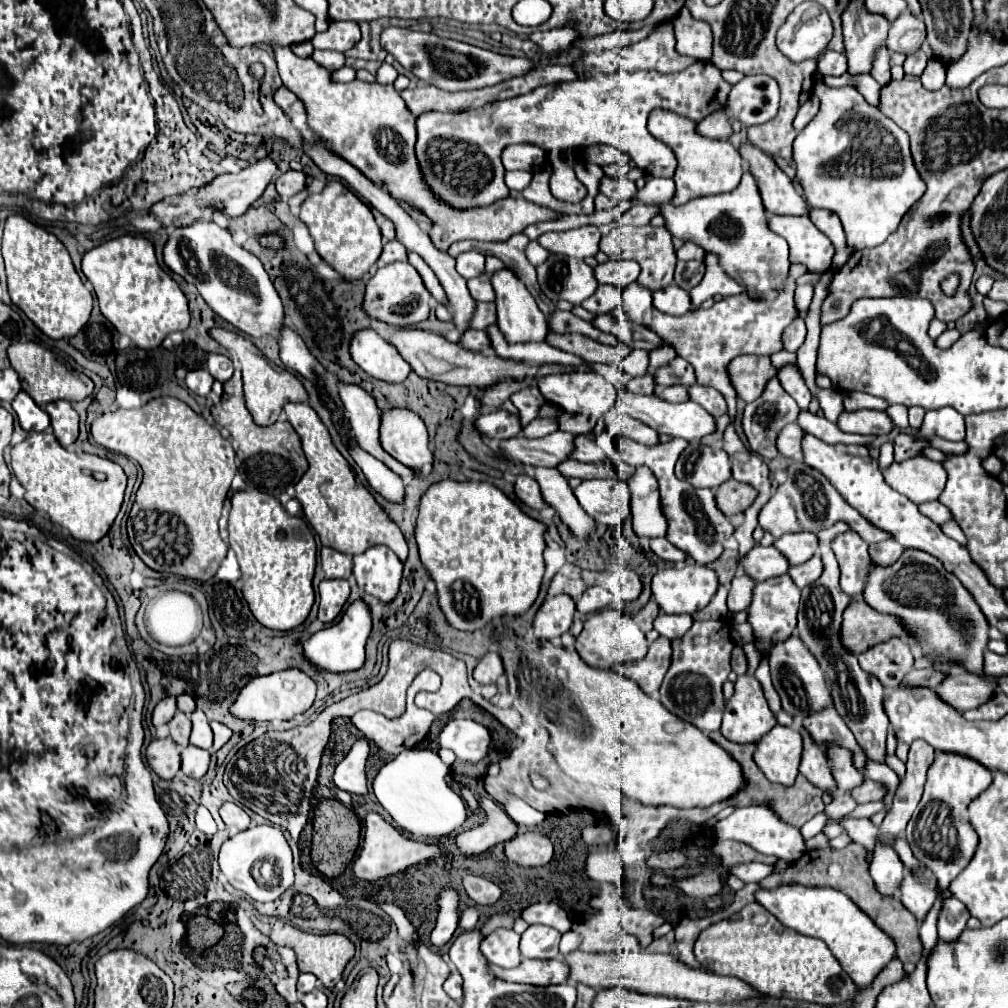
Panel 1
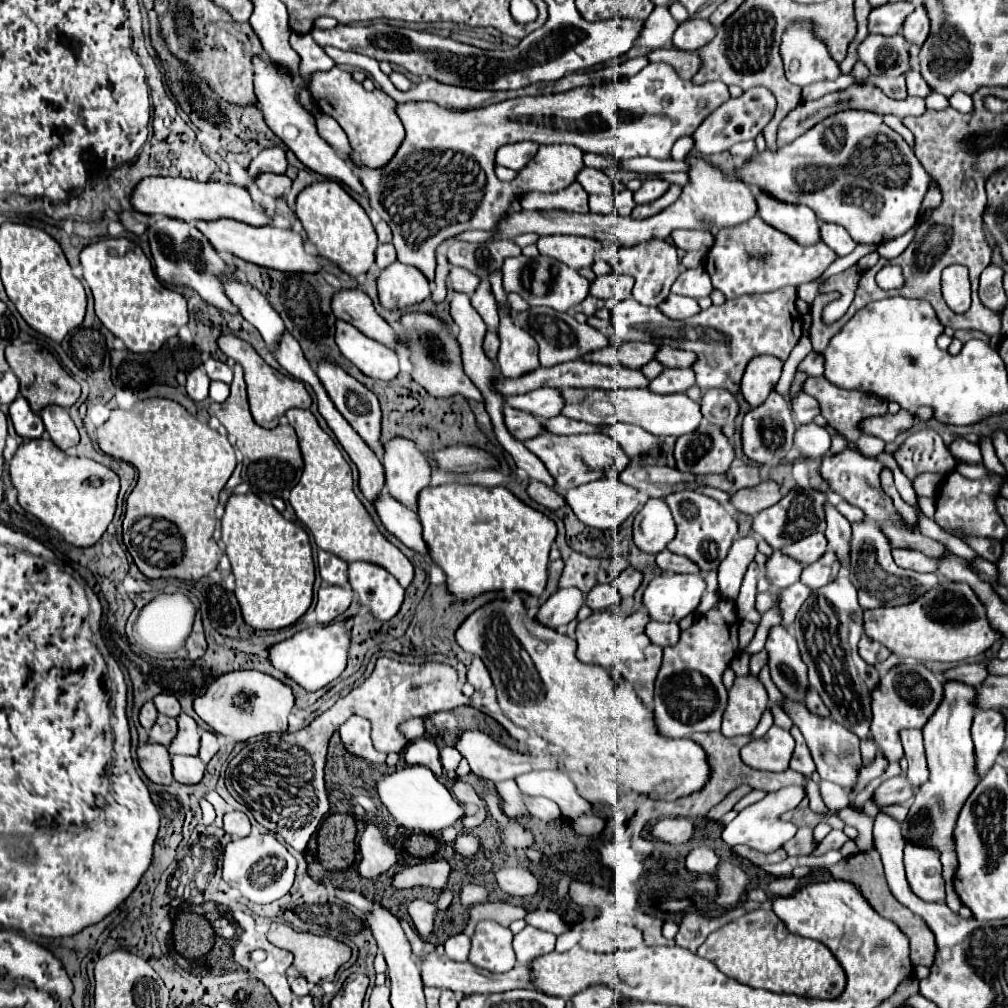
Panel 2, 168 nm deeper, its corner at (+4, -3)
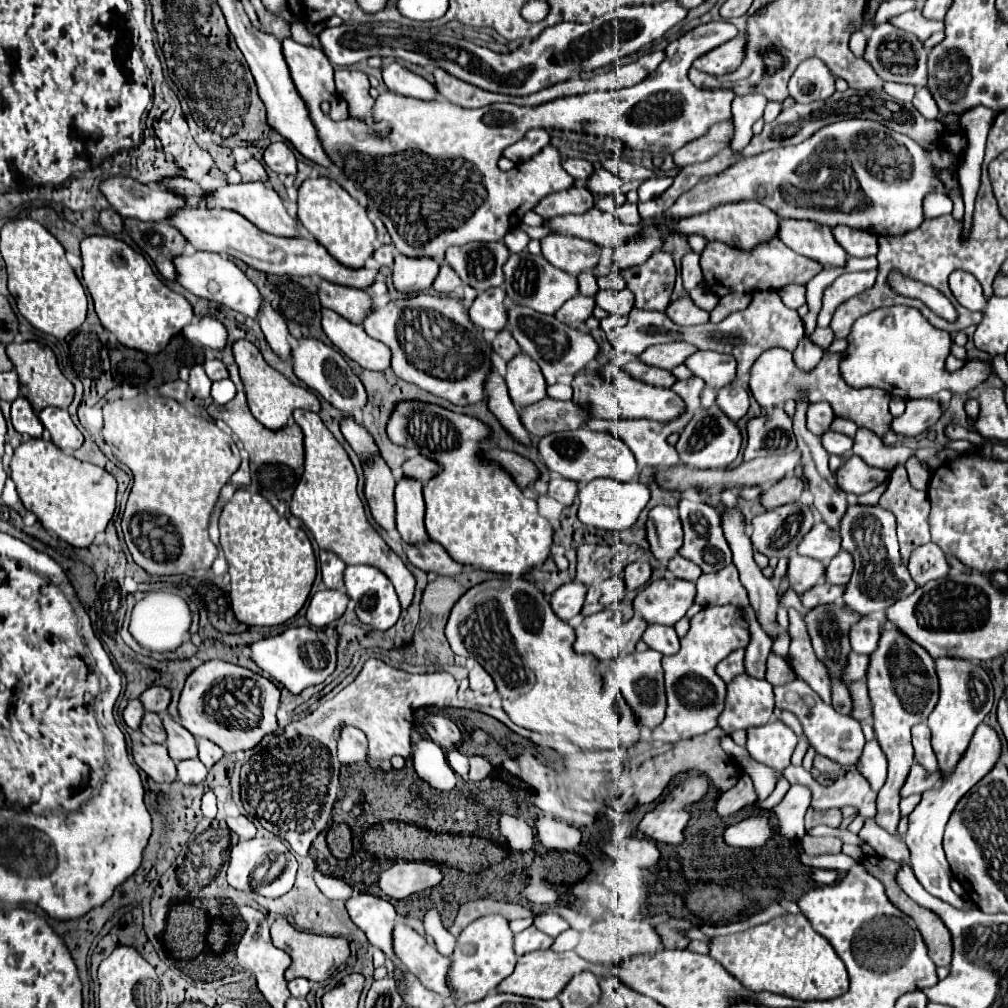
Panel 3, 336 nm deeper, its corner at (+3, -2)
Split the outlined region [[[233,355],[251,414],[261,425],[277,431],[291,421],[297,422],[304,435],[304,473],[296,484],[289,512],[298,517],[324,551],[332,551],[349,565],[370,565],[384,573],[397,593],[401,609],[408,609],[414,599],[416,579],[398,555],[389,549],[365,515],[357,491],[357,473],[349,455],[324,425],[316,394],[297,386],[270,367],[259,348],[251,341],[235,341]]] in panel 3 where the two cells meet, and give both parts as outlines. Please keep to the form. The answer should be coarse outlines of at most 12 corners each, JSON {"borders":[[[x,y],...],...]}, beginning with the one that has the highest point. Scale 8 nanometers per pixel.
{"borders":[[[251,341],[233,355],[251,414],[277,431],[316,394],[270,367]],[[297,409],[304,473],[289,512],[321,550],[370,565],[401,609],[416,579],[367,519],[349,455]]]}

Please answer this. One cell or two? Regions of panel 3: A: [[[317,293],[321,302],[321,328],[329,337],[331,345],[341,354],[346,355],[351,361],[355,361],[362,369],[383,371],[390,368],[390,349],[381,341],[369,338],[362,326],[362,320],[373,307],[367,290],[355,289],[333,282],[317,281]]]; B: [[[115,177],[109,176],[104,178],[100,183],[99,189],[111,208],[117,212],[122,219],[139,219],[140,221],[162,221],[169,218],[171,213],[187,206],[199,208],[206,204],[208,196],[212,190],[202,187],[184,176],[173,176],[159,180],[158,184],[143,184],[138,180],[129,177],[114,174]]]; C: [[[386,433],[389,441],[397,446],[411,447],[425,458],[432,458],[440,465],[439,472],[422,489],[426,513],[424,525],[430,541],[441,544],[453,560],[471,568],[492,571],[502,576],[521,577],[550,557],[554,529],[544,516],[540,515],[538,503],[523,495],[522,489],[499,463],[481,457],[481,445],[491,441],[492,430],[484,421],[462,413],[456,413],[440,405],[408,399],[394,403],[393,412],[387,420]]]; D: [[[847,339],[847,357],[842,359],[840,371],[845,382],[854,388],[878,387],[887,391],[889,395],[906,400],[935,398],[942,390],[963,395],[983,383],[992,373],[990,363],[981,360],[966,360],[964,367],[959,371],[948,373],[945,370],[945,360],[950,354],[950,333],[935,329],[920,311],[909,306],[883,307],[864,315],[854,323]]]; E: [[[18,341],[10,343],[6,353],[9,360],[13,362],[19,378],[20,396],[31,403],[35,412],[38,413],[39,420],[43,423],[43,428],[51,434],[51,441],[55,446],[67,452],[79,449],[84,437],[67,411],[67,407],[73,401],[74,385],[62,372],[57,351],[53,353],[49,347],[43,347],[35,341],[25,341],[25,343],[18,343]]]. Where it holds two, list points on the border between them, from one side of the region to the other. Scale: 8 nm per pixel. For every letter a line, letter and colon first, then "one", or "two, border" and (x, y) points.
A: two, border (322, 308), (329, 308), (348, 320), (361, 324)
B: two, border (157, 185), (176, 194), (184, 205)
C: one
D: one
E: two, border (66, 410), (56, 406), (47, 406), (38, 413)

